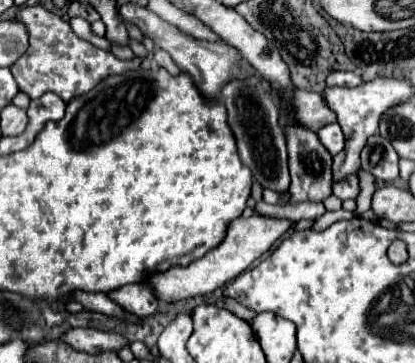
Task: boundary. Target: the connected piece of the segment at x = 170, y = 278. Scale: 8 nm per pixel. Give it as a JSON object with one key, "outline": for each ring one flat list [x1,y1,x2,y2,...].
{"outline":[[251,216,251,218,235,218,229,222,225,238,221,244,211,248,201,260,189,264,189,268,173,268,173,272,165,272,165,276,153,276,149,280,155,288,155,294,161,302,175,302,183,298,191,298,197,294,209,294,215,288,231,282,235,276,245,272,261,254,265,254,271,244,291,226,289,220,279,218,265,218,265,216]]}

